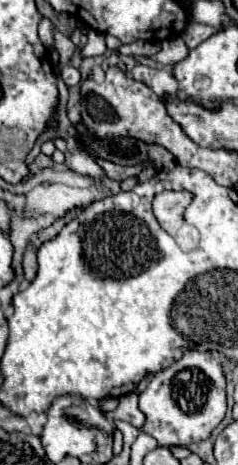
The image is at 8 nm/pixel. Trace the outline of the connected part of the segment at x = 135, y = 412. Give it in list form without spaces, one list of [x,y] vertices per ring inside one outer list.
[[[127,393],[127,395],[123,395],[123,397],[119,399],[117,409],[109,411],[107,417],[113,419],[113,421],[115,421],[115,419],[123,419],[123,421],[129,421],[129,423],[135,425],[135,427],[141,427],[143,421],[145,421],[145,415],[143,415],[143,413],[139,411],[139,407],[137,407],[137,393]]]

